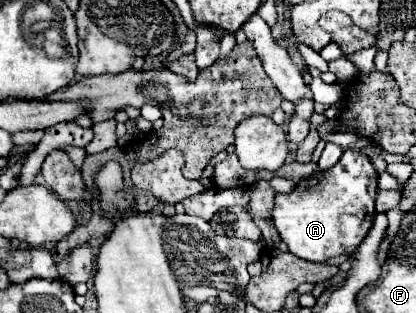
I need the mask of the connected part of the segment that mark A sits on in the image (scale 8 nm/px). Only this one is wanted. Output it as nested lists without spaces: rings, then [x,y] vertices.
[[[356,134],[356,142],[348,150],[344,150],[342,158],[330,170],[316,172],[314,176],[300,180],[290,194],[276,194],[272,220],[280,232],[280,238],[286,242],[292,254],[308,262],[326,262],[328,258],[334,258],[340,254],[352,254],[352,250],[364,240],[376,216],[374,198],[378,190],[378,172],[374,170],[372,162],[364,154],[364,148],[370,144],[372,142],[368,142],[366,136]]]

